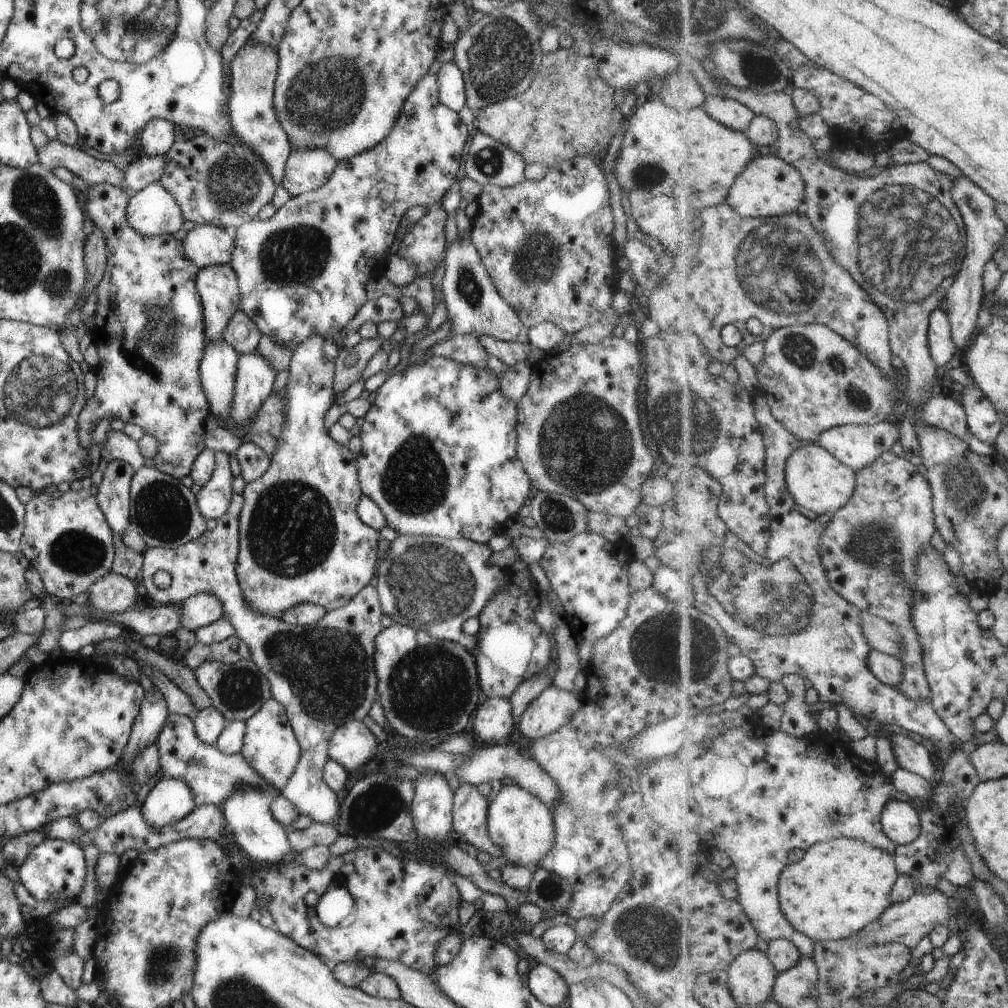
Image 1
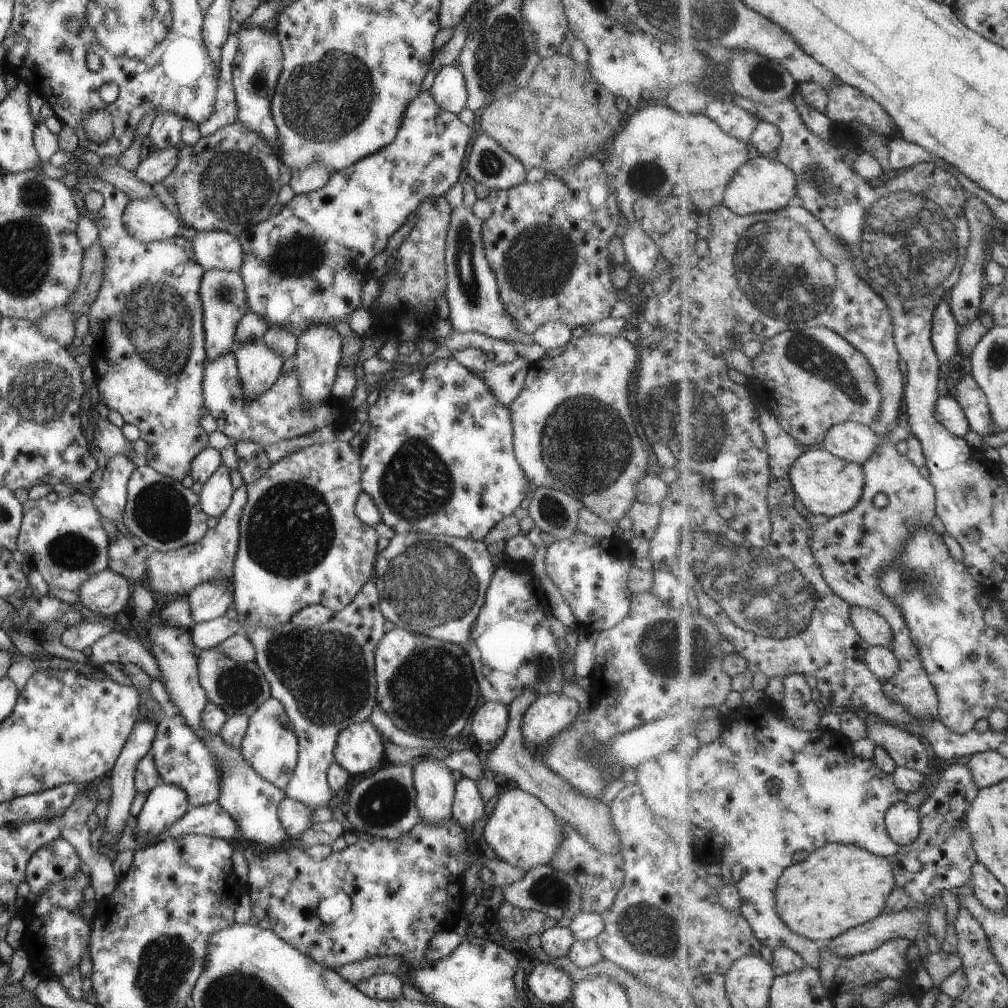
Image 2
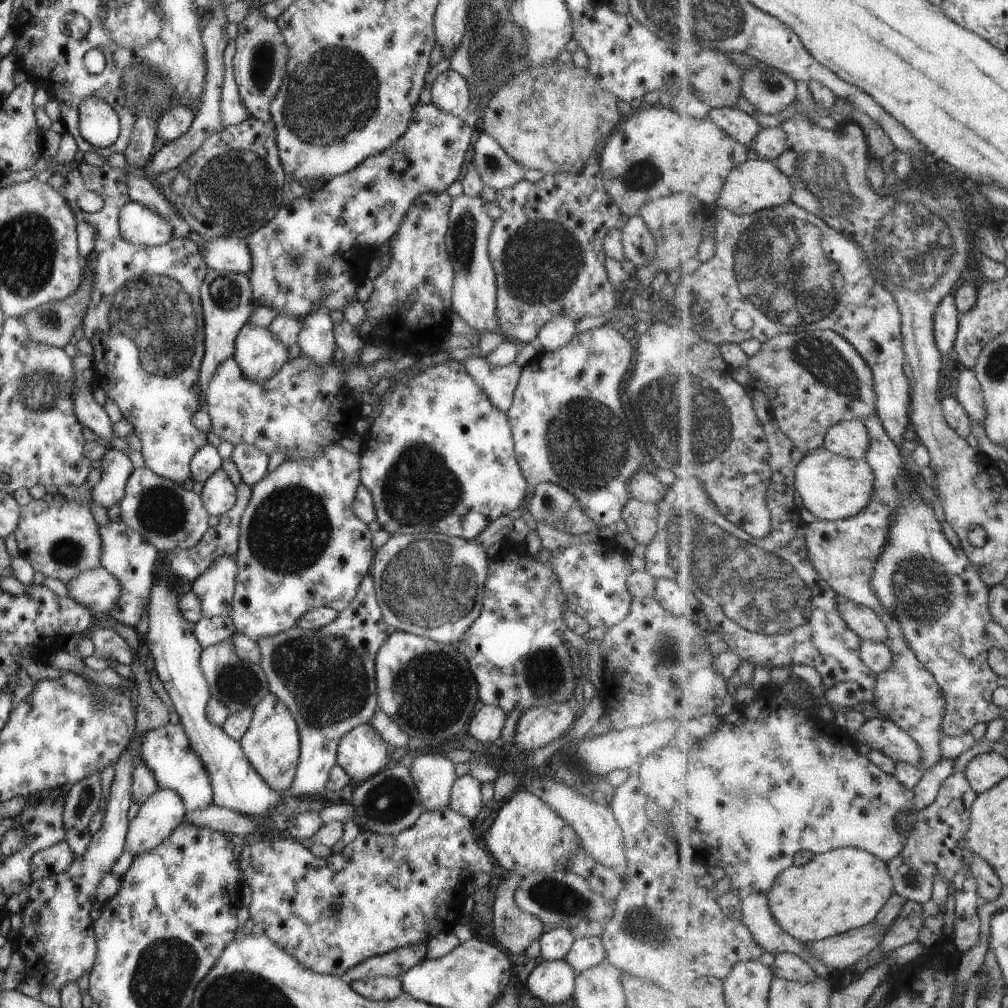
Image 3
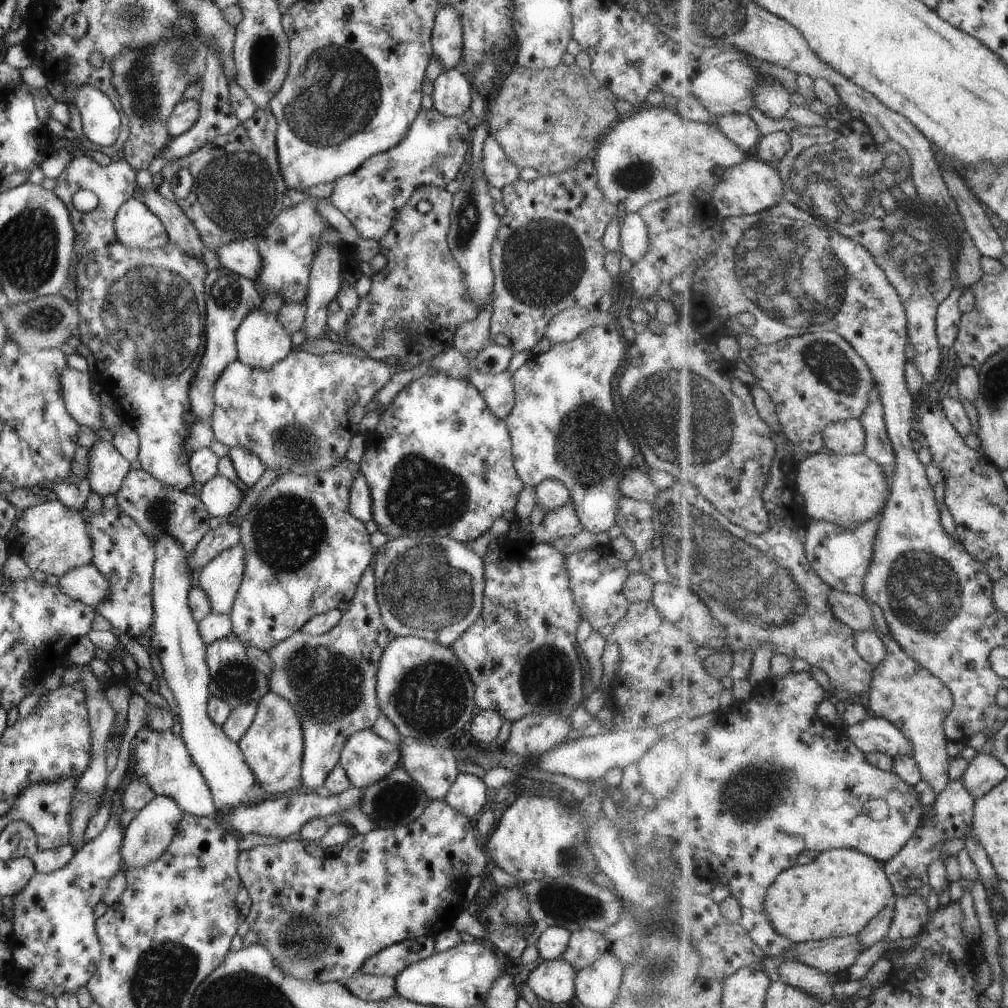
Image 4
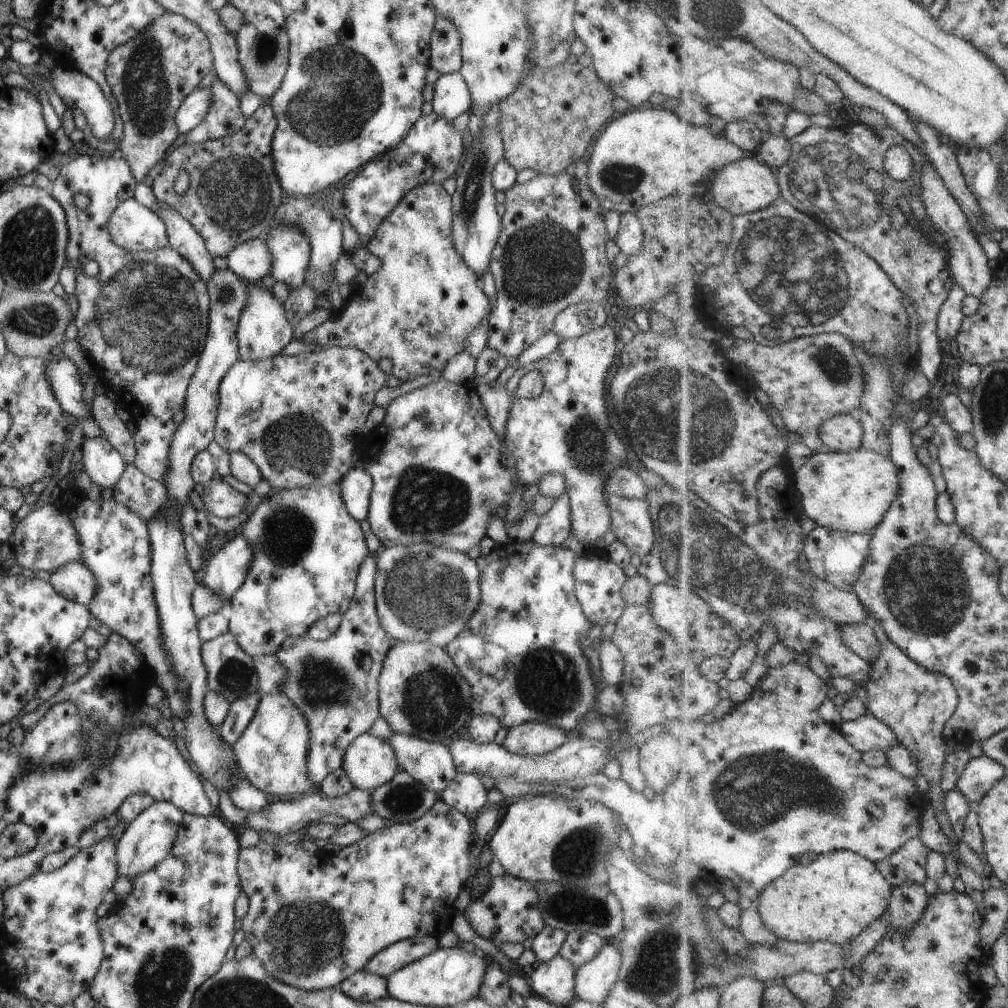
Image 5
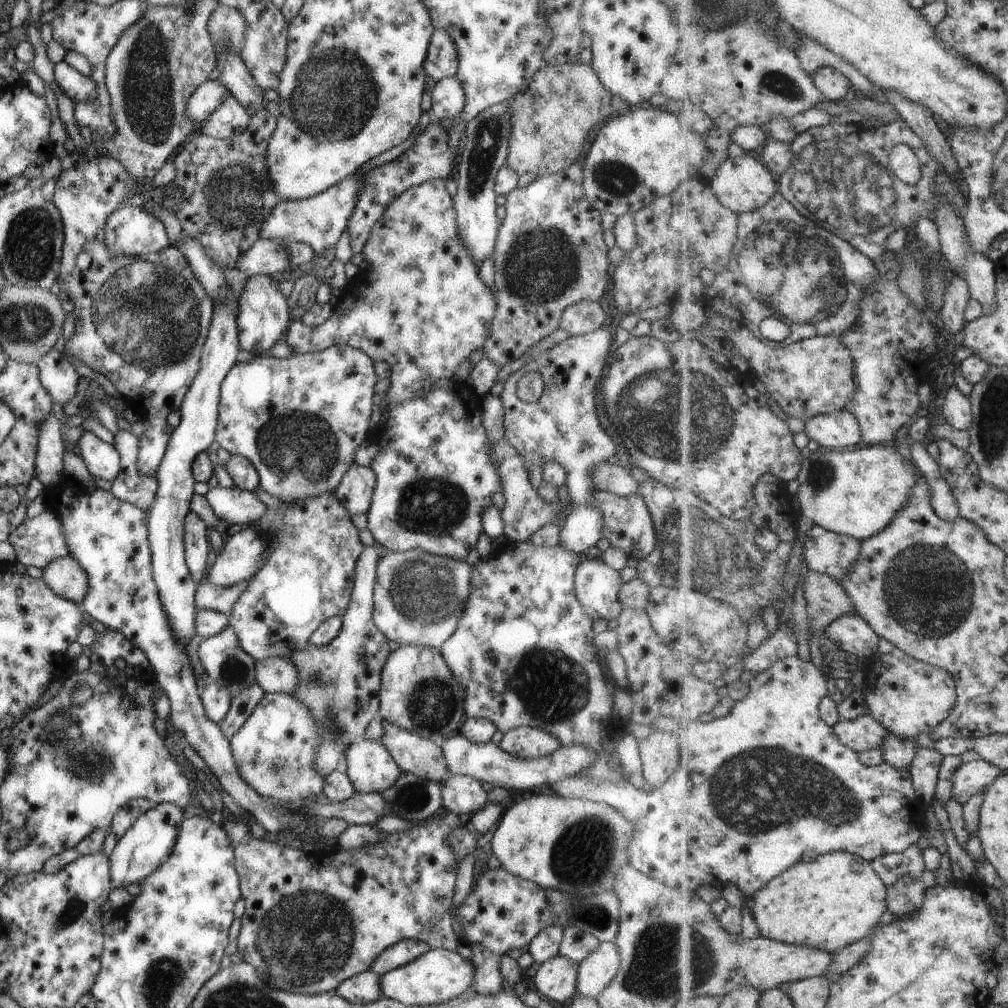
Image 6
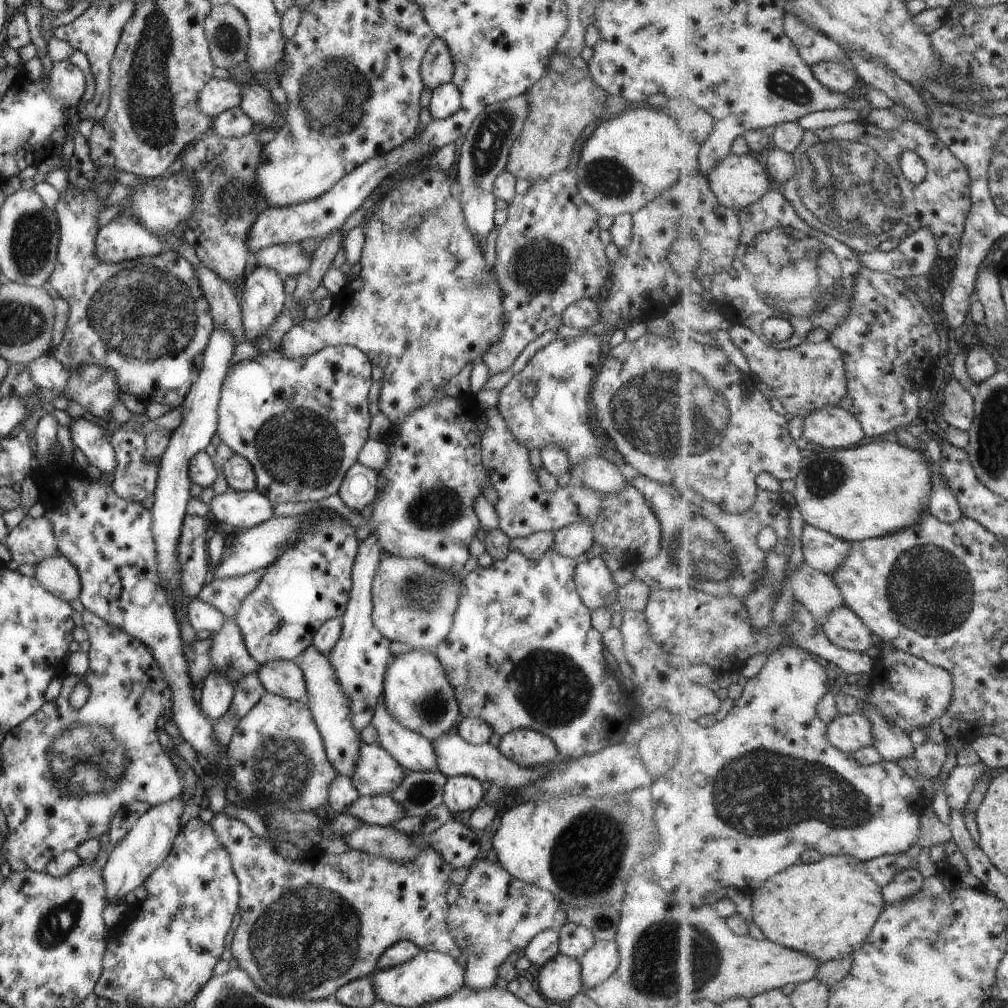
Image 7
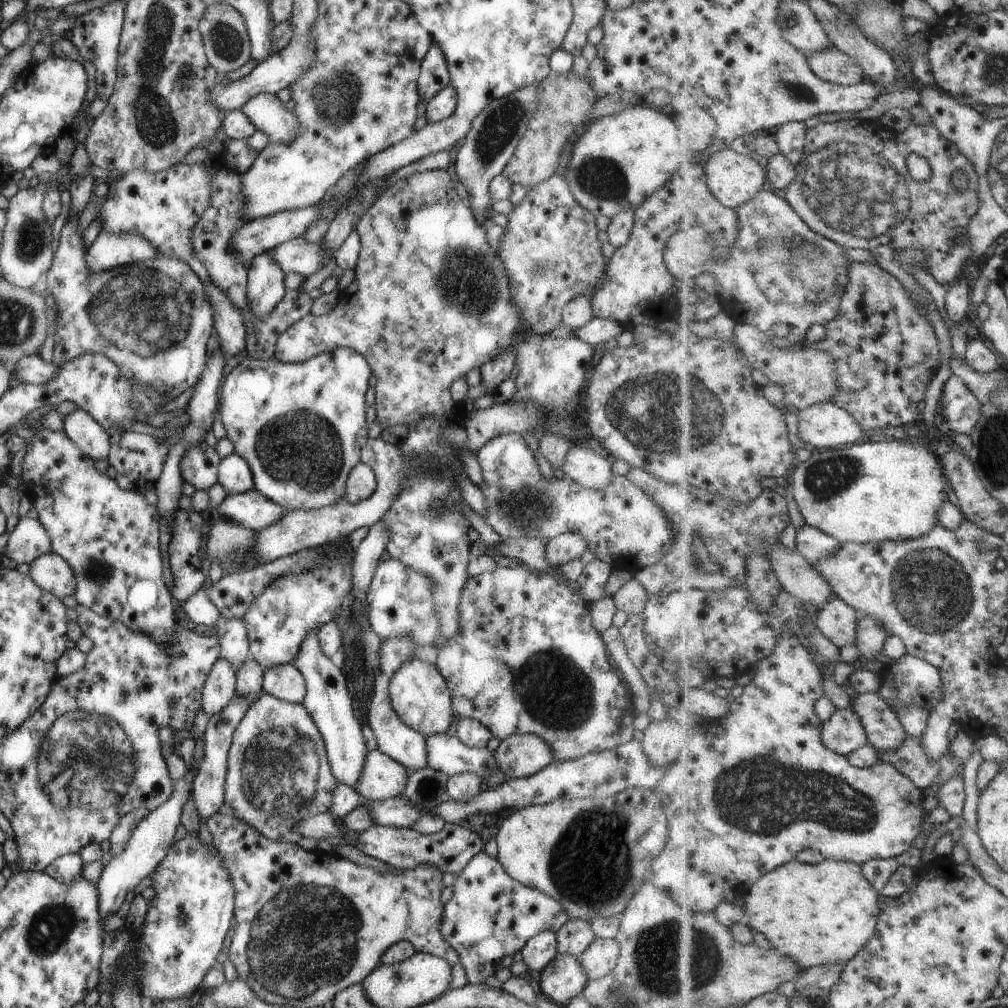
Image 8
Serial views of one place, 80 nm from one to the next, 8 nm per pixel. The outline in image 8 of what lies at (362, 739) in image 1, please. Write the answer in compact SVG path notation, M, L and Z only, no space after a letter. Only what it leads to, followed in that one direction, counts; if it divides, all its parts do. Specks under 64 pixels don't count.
M375 748L366 751L354 790L365 802L392 799L402 794L408 775L404 766Z

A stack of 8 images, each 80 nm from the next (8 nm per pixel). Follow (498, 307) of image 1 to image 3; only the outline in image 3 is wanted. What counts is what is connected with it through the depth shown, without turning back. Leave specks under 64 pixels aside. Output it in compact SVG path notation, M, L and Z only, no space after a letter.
M461 193L453 197L448 210L444 243L455 273L450 298L453 312L477 330L498 332L495 271L487 252L488 236L494 220L485 213L485 203L480 194L469 196Z

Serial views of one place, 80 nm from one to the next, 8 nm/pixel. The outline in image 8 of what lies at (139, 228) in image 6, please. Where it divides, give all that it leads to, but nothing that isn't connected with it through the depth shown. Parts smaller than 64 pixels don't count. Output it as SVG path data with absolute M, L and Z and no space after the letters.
M99 231L84 259L92 273L99 273L118 266L130 265L156 255L154 246L133 233L107 233Z

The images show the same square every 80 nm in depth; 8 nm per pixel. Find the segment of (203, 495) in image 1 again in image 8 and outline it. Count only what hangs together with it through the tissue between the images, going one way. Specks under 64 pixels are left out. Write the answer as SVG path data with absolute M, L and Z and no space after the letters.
M255 488L232 495L227 493L216 506L214 515L256 532L276 523L284 516L280 504L269 500Z

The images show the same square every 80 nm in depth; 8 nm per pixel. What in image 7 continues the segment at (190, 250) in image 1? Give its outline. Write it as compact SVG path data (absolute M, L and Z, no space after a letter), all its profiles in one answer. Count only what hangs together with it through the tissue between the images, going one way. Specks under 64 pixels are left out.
M283 243L260 248L254 252L256 266L273 269L281 277L294 276L303 272L311 262L312 255L306 253L300 243Z

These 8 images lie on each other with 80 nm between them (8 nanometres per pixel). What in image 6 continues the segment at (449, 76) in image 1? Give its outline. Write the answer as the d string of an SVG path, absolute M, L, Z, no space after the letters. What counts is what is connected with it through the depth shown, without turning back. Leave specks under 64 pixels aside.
M453 76L439 79L431 93L431 120L440 122L453 118L464 105L464 92L460 82Z

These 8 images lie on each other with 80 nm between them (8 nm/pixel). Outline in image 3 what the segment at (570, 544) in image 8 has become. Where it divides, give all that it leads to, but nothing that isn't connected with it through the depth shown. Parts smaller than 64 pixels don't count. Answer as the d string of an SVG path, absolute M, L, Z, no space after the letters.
M604 324L600 327L575 333L567 344L558 349L537 352L529 362L521 367L520 377L512 394L512 403L505 412L510 426L515 460L523 478L526 480L526 484L535 486L539 483L550 482L568 490L576 498L577 506L583 511L583 514L598 529L614 524L620 519L620 510L623 505L627 504L630 498L626 482L635 471L638 471L637 467L641 464L642 460L641 450L637 447L637 442L629 430L629 424L627 419L625 419L625 414L623 414L621 402L619 402L619 382L621 382L621 376L631 367L630 360L633 345L633 341L625 340L621 330L616 331L609 327L609 325Z

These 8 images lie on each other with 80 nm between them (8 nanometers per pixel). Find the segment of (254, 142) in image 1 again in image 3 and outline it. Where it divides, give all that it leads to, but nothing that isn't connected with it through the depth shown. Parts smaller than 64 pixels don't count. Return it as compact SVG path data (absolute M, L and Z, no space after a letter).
M257 7L251 8L247 17L237 24L237 37L234 40L233 78L245 112L249 118L259 122L272 122L269 113L270 103L281 86L287 59L287 46L283 36L275 24L275 19L263 18Z

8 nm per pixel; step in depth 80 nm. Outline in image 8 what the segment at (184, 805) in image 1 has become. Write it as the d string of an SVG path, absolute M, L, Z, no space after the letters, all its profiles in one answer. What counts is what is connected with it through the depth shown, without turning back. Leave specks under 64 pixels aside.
M186 778L177 779L172 784L172 791L169 798L162 802L157 808L148 811L147 816L142 818L133 829L125 848L111 857L98 877L96 892L98 893L98 917L103 924L103 918L115 914L128 893L133 891L135 885L145 876L150 876L154 868L165 856L166 850L172 844L175 828L180 824L181 808L190 794L190 784Z

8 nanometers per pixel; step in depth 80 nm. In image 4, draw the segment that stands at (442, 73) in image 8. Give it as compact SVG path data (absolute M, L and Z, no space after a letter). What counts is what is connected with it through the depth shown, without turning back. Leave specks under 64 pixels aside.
M438 6L431 34L432 56L439 60L443 70L455 69L462 56L461 20L453 6Z

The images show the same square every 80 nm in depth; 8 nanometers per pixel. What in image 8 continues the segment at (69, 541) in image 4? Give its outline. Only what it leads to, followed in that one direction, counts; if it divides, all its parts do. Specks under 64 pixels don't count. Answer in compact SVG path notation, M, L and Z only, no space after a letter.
M19 517L8 534L4 555L16 564L29 564L40 554L50 551L50 540L37 519Z

